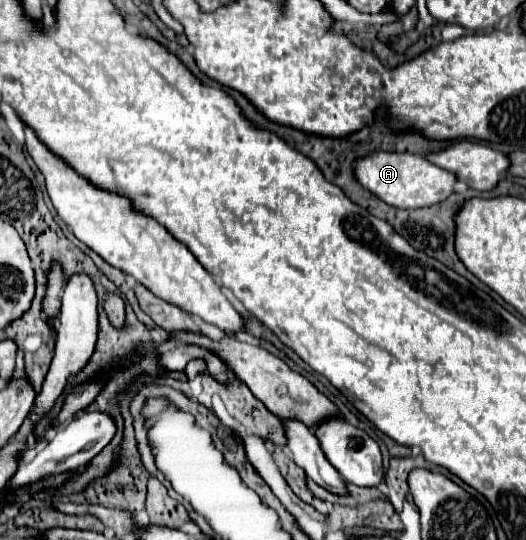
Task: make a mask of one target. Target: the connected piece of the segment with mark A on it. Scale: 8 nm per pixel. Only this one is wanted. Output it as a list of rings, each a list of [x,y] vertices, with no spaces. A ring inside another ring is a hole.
[[[374,152],[374,156],[366,156],[366,160],[358,162],[358,182],[370,192],[378,194],[386,204],[396,208],[424,208],[438,202],[444,202],[450,194],[454,194],[456,174],[438,168],[422,156],[414,154],[392,154],[392,152]]]

